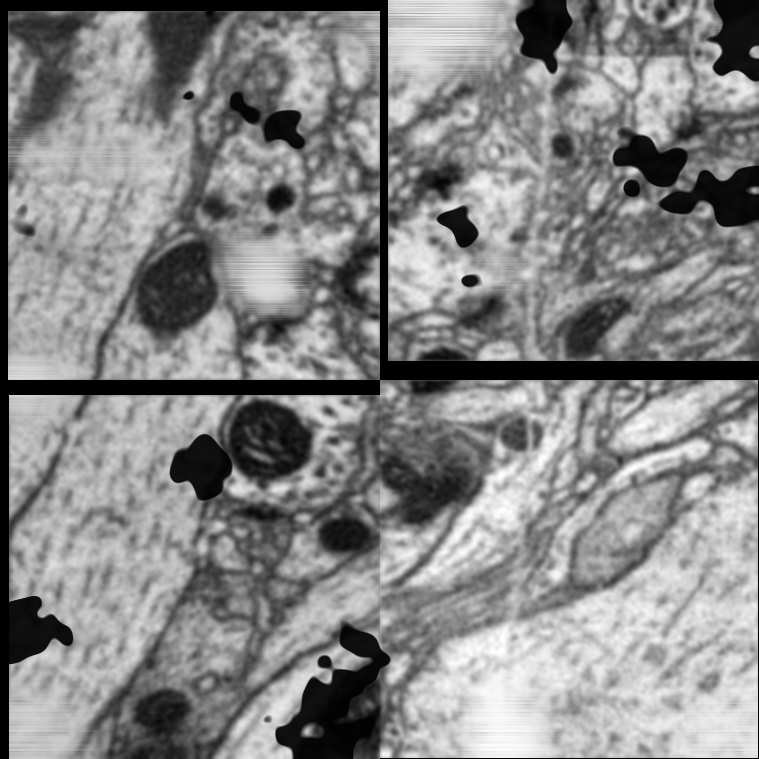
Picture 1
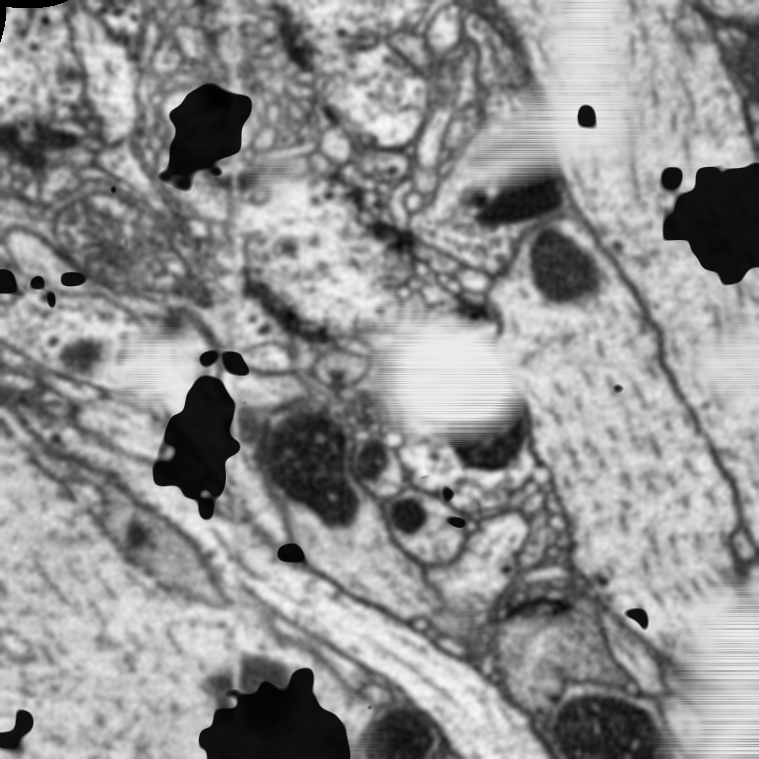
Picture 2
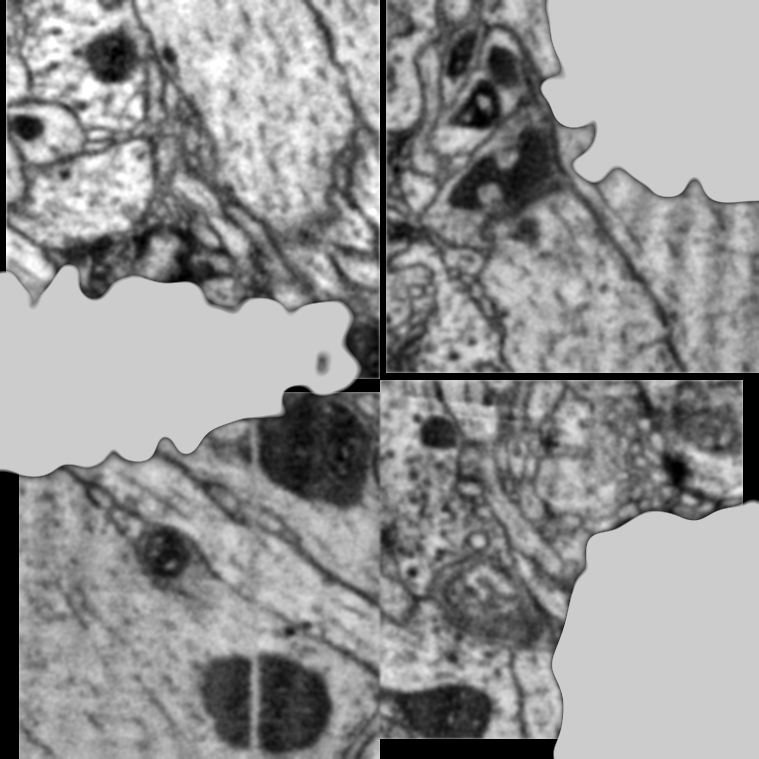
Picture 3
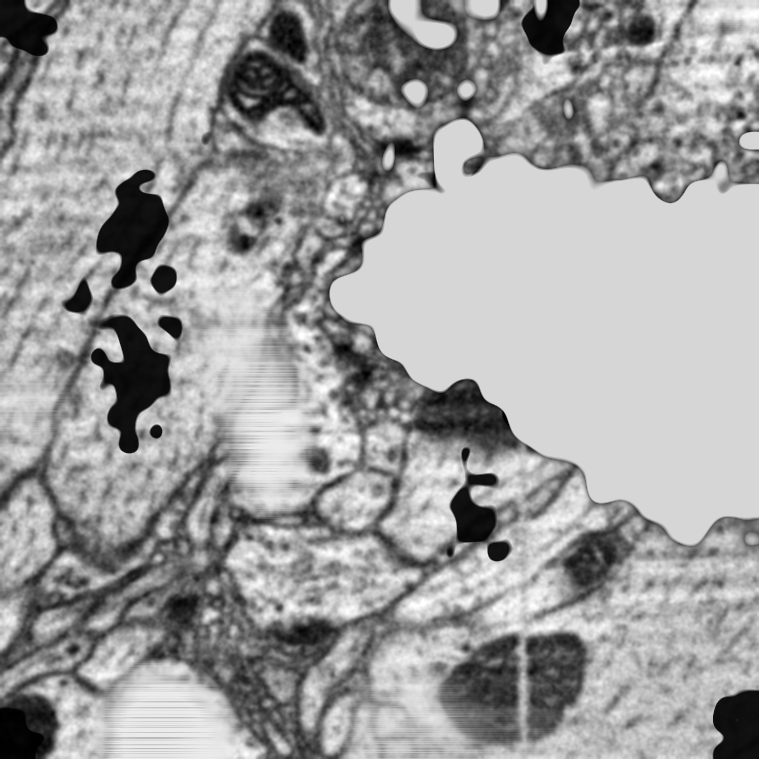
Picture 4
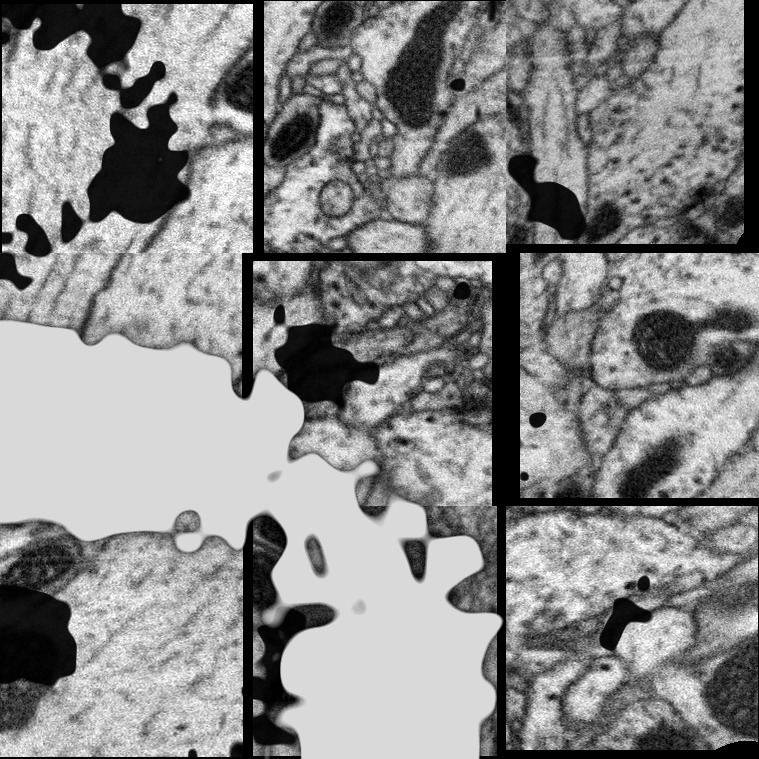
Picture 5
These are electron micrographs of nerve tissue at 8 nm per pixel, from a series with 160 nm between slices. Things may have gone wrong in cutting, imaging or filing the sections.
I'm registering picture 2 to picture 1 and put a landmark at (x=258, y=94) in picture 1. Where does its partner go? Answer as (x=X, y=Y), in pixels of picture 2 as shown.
(x=507, y=92)

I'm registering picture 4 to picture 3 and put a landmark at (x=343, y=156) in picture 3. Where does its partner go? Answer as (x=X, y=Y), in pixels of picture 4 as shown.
(x=41, y=536)

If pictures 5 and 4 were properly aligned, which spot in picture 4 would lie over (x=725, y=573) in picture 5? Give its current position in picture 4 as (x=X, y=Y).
(x=454, y=572)

